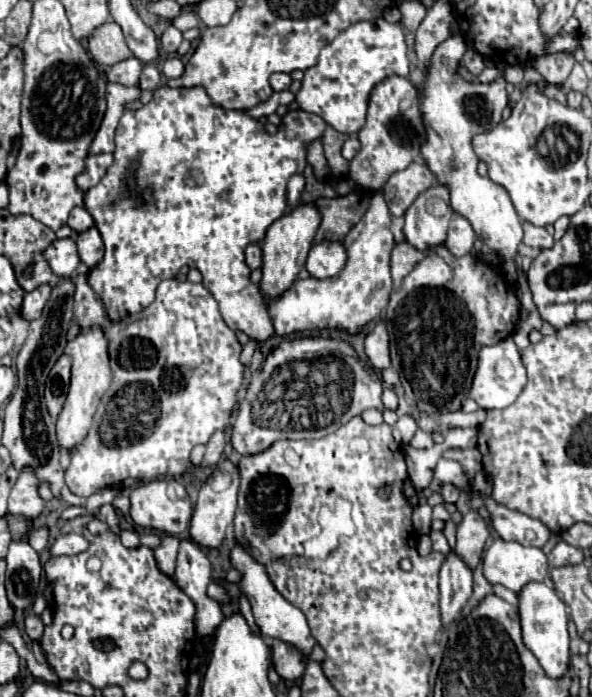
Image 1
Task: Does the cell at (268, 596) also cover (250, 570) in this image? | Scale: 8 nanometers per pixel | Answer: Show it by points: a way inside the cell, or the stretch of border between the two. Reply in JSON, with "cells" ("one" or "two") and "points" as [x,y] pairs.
{"cells":"one","points":[[260,584]]}

